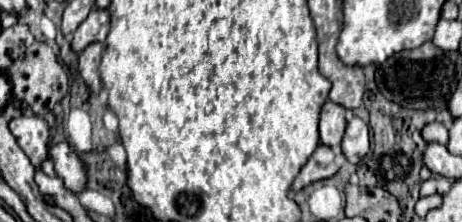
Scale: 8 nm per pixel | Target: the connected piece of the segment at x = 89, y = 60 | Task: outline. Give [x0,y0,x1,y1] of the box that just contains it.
[80,43,102,93]

